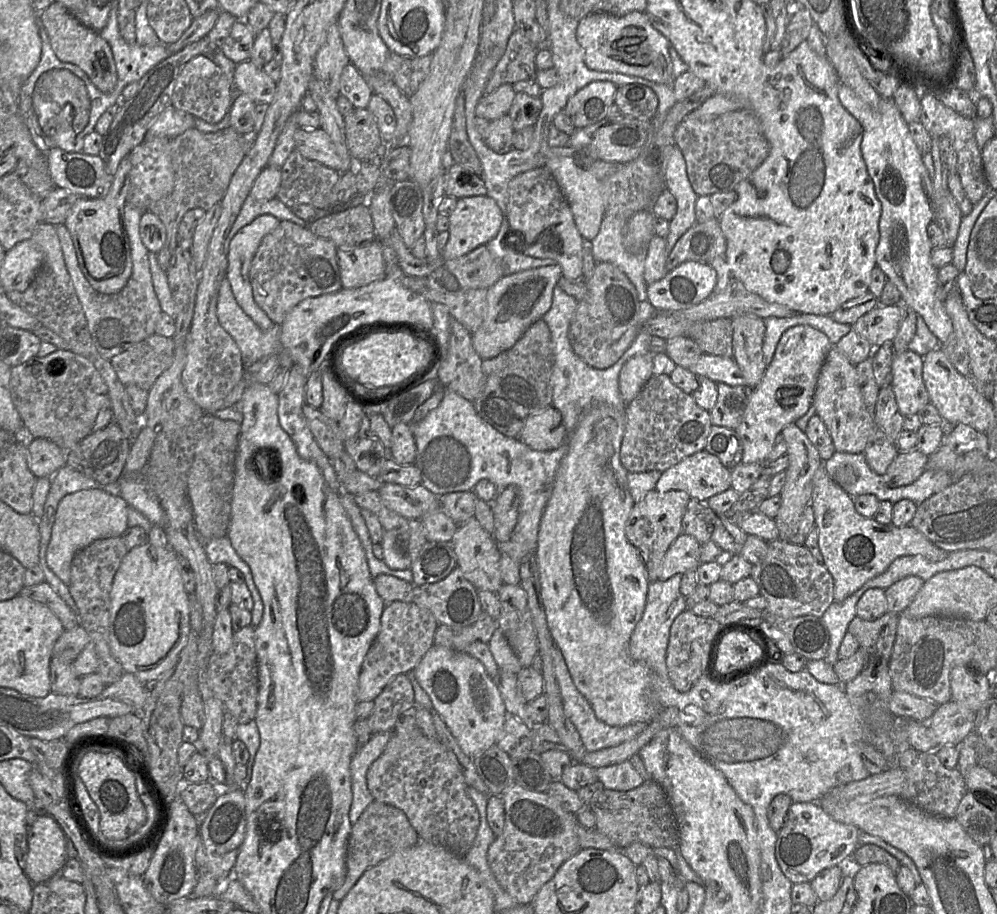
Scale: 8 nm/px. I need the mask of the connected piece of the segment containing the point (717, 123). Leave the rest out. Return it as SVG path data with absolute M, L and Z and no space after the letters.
M751 108L726 112L708 122L700 121L689 113L677 127L674 140L685 158L689 182L698 196L735 191L737 185L751 175L770 153L761 121Z

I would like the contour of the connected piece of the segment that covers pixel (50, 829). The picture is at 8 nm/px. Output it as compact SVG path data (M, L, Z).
M46 814L27 826L27 845L25 874L33 884L51 880L55 870L68 859L66 836L56 820Z

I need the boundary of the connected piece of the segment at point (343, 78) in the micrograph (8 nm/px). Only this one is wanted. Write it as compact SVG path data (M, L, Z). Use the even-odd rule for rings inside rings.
M349 63L340 75L339 94L346 97L354 108L367 108L373 91L366 82L365 76Z

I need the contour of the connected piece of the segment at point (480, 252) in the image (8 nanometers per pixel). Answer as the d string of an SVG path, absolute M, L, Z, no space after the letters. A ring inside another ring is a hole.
M486 245L459 258L445 261L443 268L456 278L463 289L488 289L504 276L502 263Z

